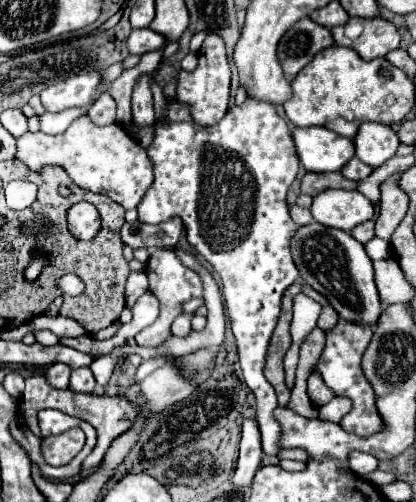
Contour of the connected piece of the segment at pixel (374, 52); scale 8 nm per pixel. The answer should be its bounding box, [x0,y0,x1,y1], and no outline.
[332,18,400,60]

